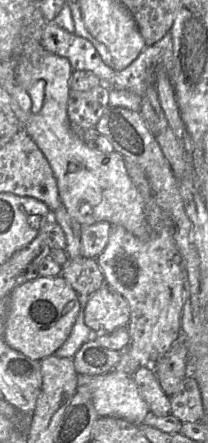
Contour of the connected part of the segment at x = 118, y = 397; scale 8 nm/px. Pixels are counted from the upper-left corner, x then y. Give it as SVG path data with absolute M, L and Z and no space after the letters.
M116 372L93 376L78 374L77 384L91 388L99 417L118 417L139 425L150 412L132 376Z

